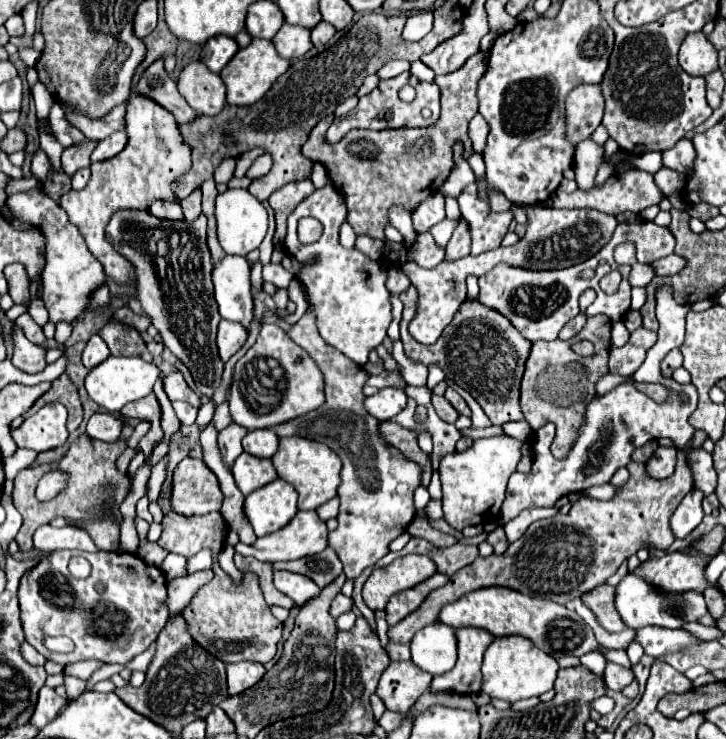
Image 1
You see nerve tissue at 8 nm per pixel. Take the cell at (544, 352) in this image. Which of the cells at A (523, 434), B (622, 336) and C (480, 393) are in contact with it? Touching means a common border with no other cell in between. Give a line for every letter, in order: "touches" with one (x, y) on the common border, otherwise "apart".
A: touches (528, 424)
B: touches (610, 334)
C: touches (520, 382)

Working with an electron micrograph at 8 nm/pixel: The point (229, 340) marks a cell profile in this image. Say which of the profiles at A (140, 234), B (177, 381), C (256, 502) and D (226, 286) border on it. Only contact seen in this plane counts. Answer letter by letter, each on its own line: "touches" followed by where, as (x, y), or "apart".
A: touches (217, 344)
B: apart
C: apart
D: touches (237, 323)

